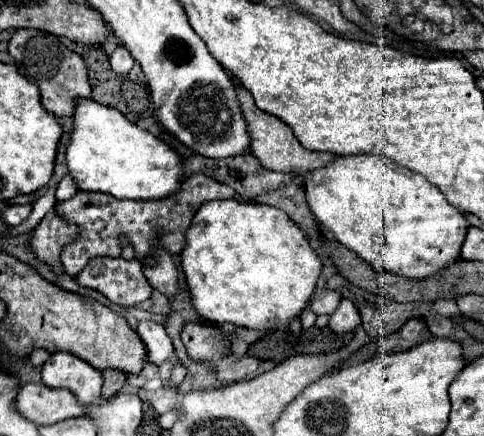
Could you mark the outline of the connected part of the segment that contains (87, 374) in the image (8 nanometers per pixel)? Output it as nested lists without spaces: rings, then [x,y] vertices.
[[[69,352],[51,354],[43,364],[41,376],[45,386],[67,388],[83,406],[95,404],[101,396],[101,372]]]

